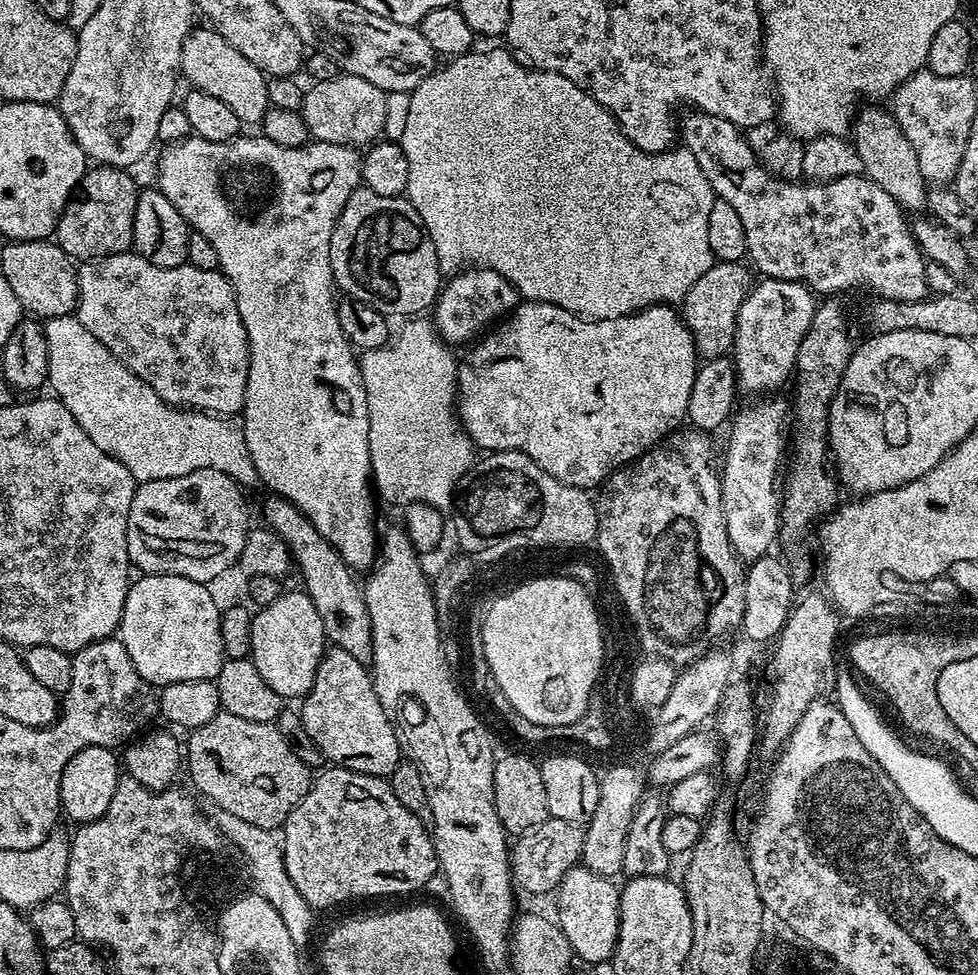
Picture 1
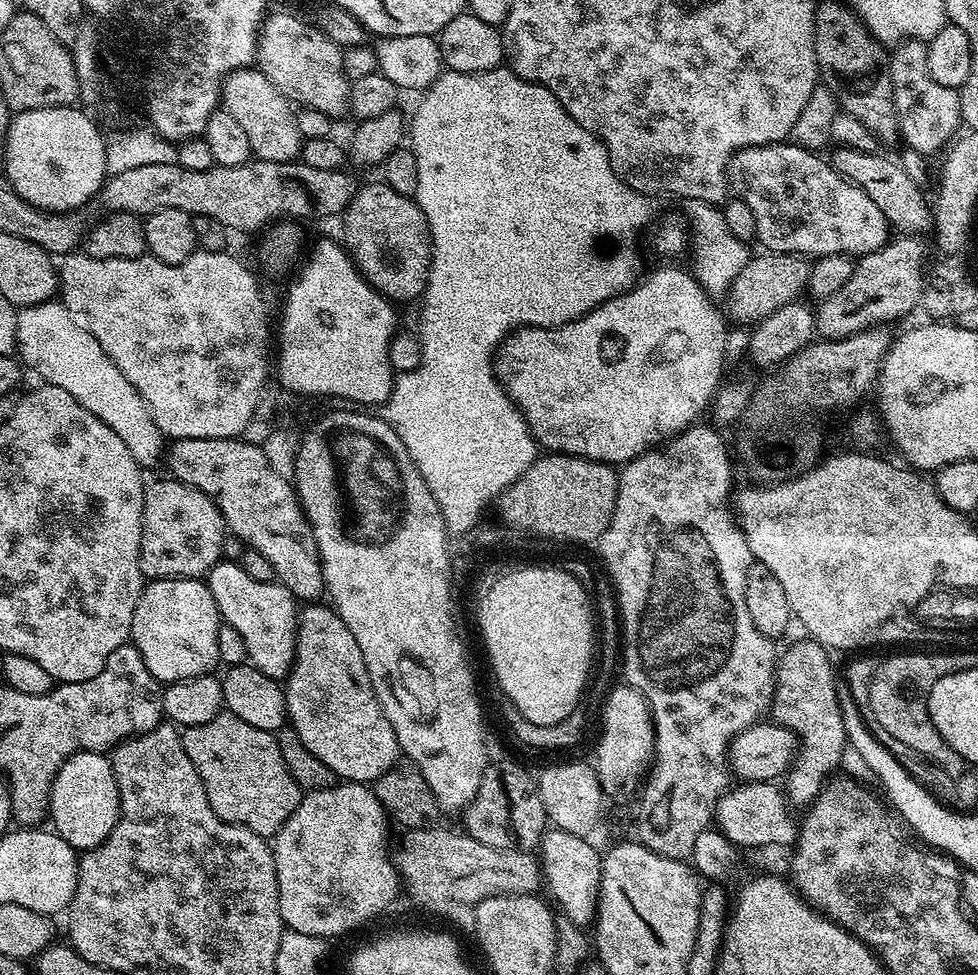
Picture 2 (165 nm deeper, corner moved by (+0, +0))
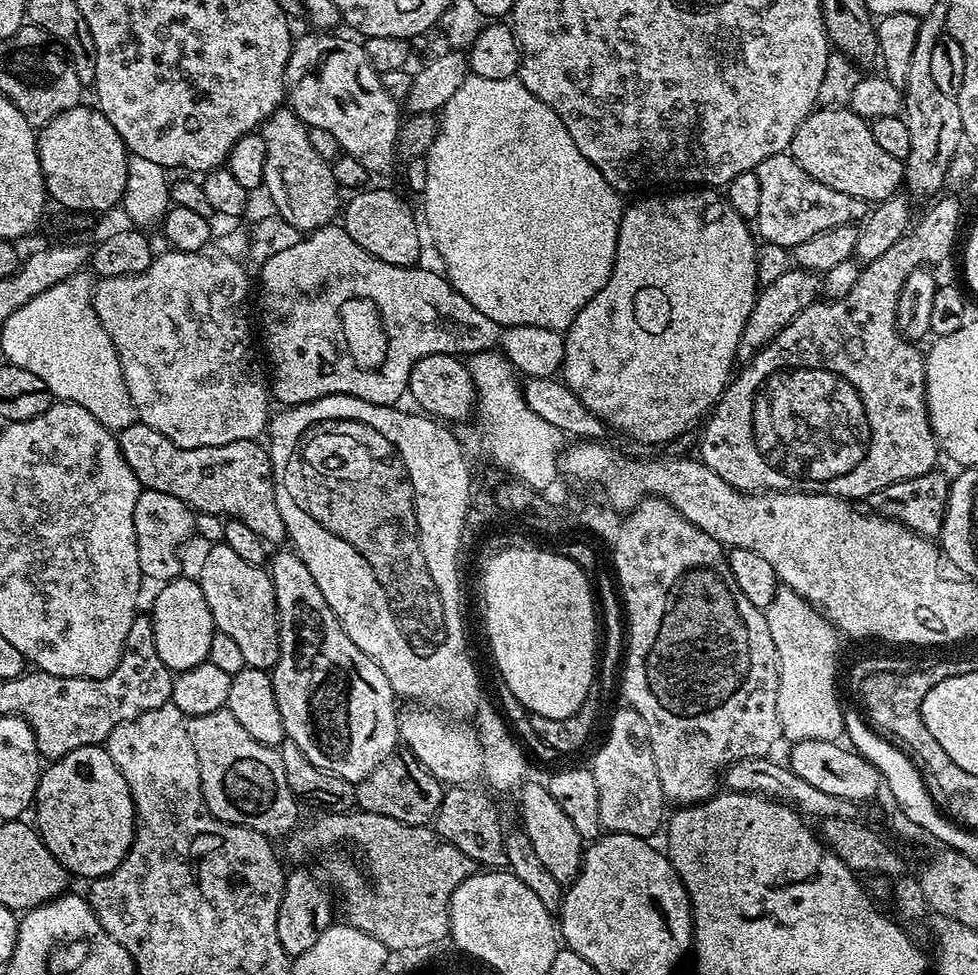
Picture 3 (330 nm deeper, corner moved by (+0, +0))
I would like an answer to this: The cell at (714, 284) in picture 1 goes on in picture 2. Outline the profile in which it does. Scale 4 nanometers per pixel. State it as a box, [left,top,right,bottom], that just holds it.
[727,251,810,325]

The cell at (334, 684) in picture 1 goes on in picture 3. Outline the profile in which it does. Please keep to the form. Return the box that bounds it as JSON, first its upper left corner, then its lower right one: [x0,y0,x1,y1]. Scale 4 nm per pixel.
[270,550,400,784]

